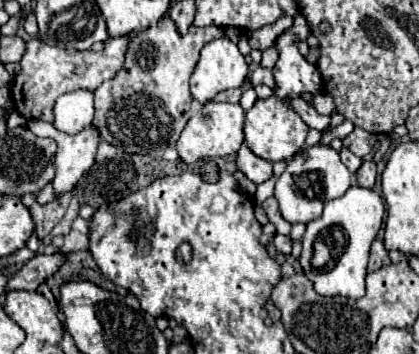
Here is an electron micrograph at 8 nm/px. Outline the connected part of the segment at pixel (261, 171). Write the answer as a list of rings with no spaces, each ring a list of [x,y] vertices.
[[[242,145],[236,153],[236,167],[254,183],[262,183],[272,177],[272,163],[254,155],[246,145]]]

